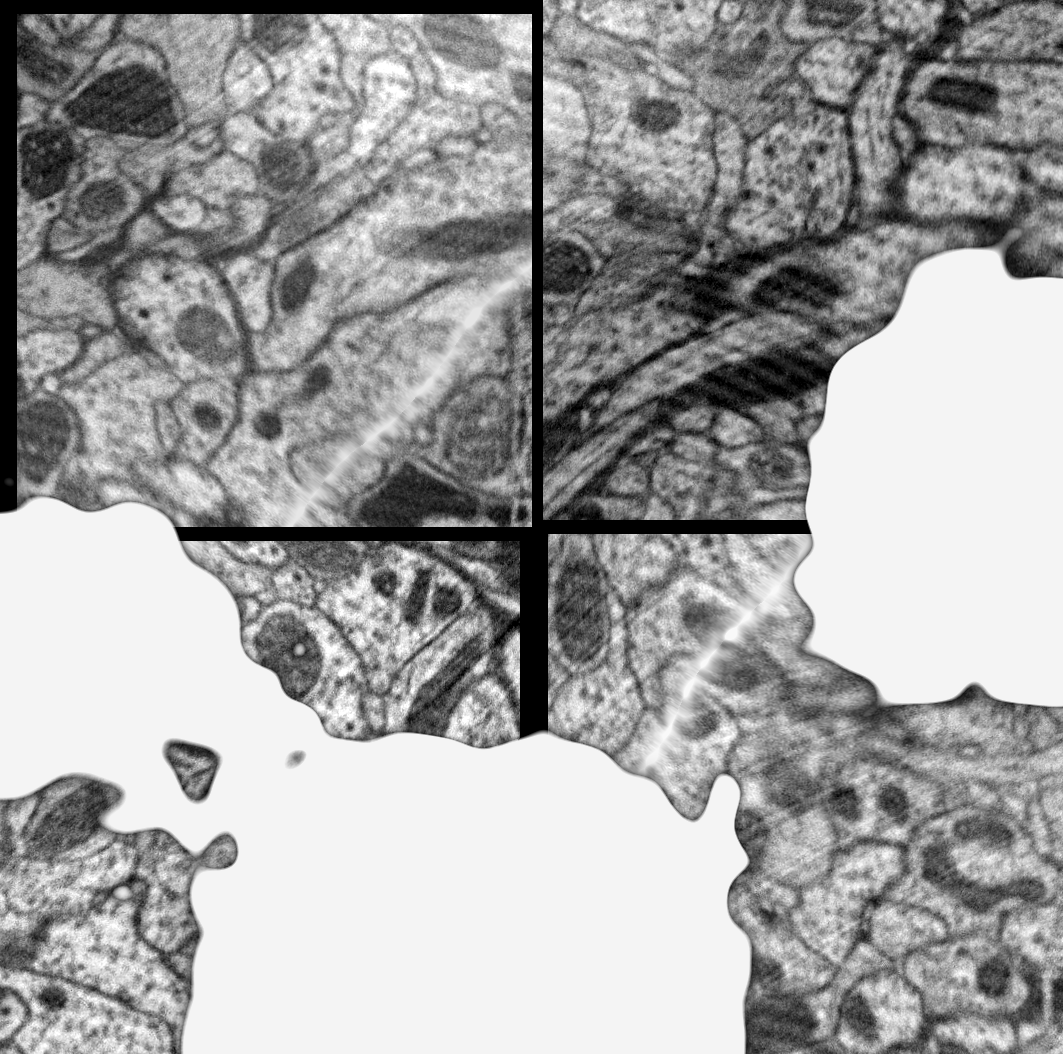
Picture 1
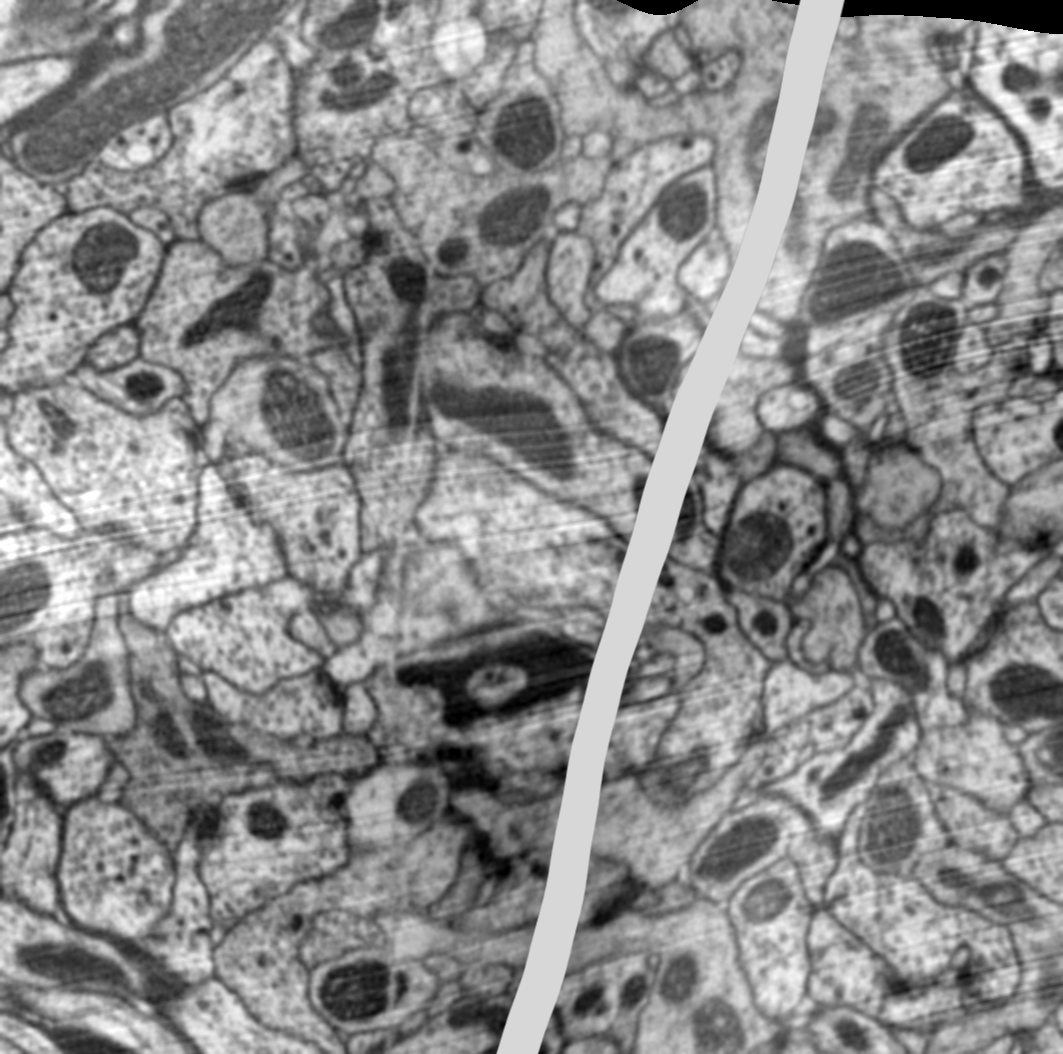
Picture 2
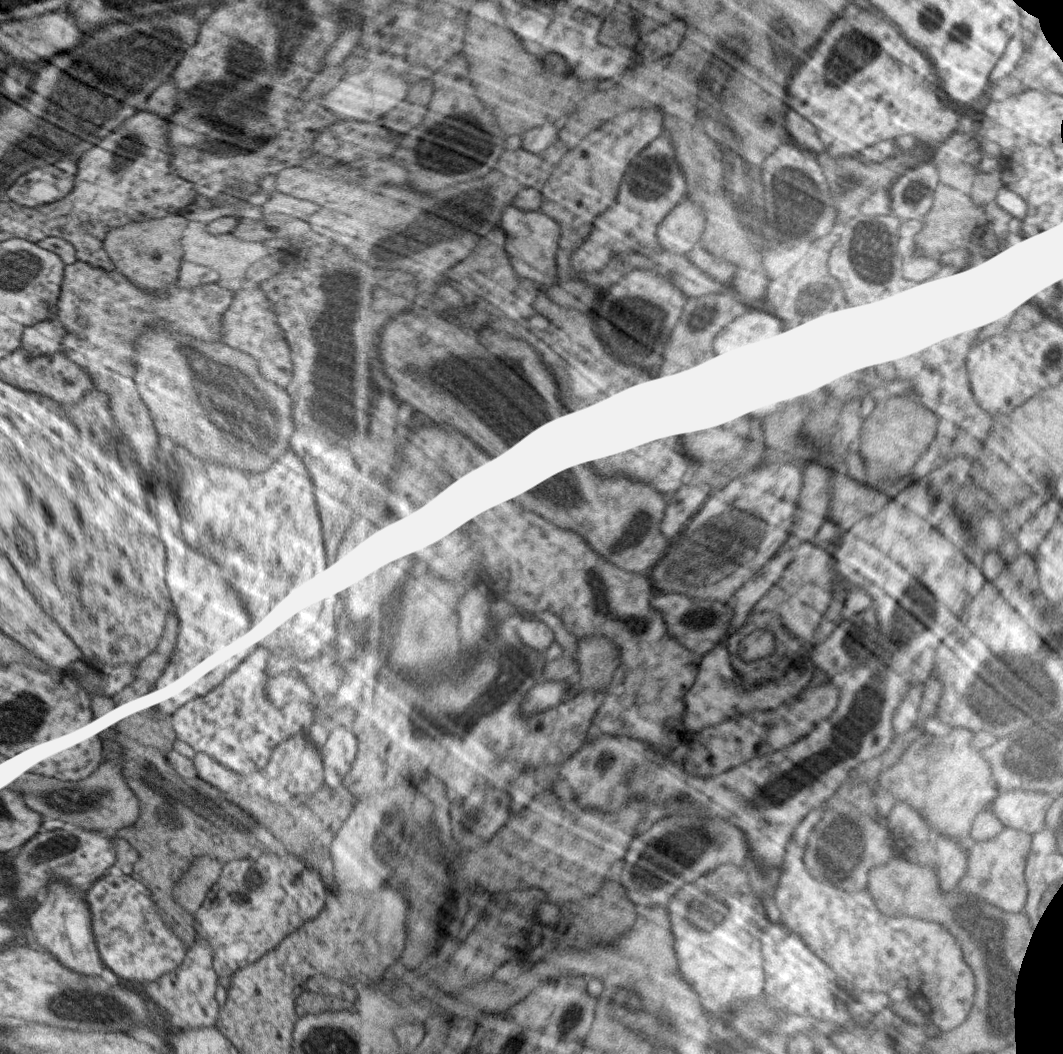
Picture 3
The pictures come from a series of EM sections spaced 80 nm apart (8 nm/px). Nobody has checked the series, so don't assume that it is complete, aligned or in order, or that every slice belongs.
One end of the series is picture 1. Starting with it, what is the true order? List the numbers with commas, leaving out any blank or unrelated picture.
1, 2, 3

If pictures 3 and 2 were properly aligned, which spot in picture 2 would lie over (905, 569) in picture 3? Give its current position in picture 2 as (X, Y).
(916, 592)

